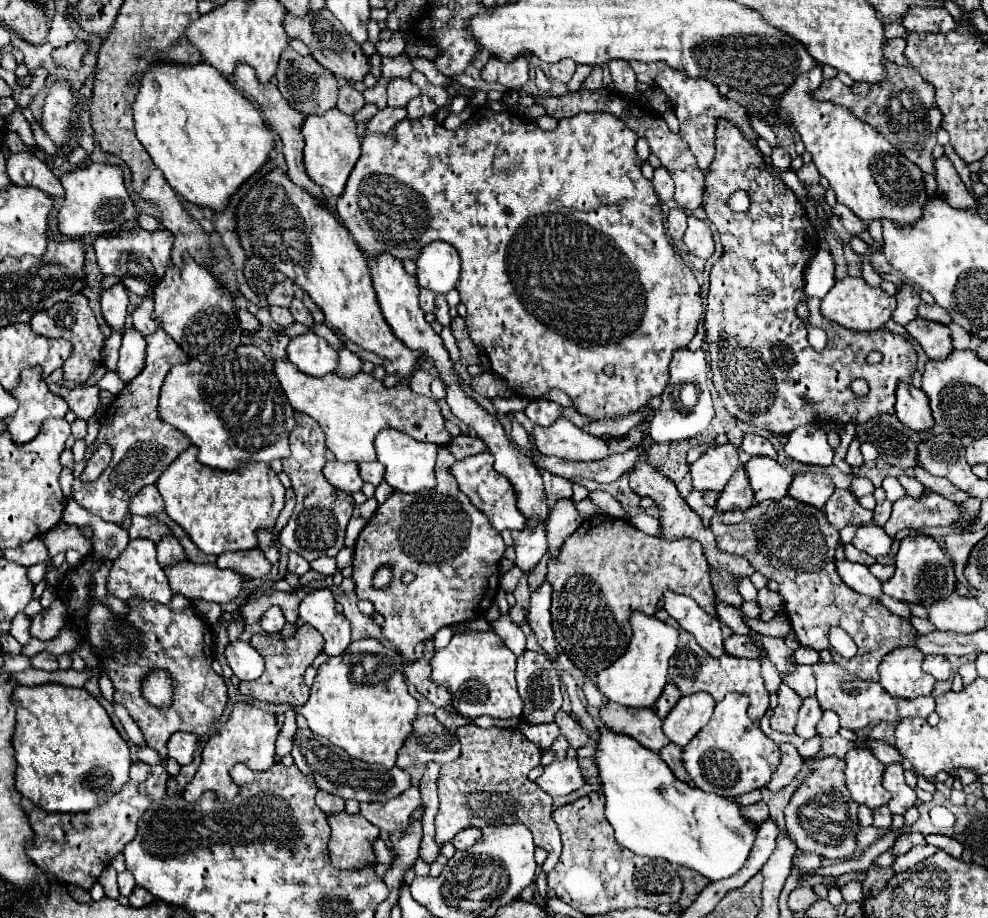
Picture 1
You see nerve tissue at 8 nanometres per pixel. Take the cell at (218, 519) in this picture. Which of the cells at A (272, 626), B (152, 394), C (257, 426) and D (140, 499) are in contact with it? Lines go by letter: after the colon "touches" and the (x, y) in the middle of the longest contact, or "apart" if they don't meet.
A: apart
B: touches (171, 463)
C: touches (223, 469)
D: touches (161, 496)

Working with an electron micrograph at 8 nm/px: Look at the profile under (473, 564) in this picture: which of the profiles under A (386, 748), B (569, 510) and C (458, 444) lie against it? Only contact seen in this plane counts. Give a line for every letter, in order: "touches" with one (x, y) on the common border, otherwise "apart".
A: touches (401, 654)
B: apart
C: touches (451, 454)

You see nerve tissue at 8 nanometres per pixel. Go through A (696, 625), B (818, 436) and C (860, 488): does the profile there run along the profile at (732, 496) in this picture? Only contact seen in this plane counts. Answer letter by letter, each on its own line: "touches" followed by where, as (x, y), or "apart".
A: apart
B: apart
C: apart

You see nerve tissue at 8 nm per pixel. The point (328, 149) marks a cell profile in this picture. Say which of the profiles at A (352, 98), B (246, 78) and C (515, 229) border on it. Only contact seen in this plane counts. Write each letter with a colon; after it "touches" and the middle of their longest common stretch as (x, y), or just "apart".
A: touches (343, 112)
B: touches (303, 156)
C: touches (351, 172)

